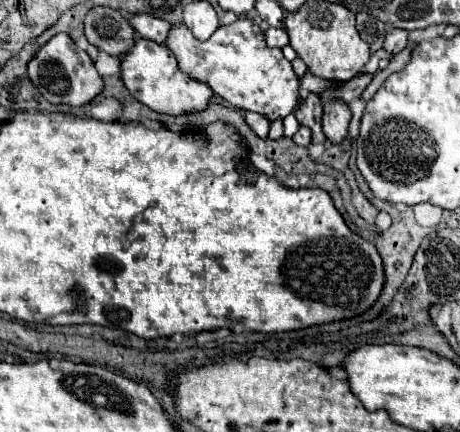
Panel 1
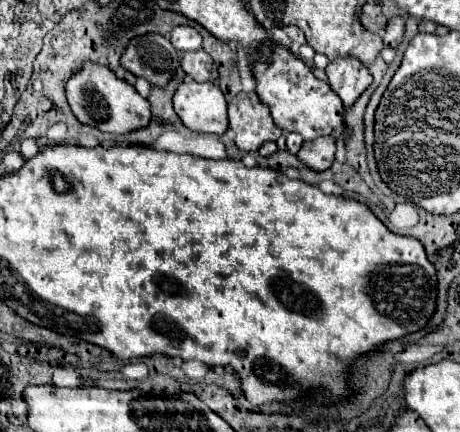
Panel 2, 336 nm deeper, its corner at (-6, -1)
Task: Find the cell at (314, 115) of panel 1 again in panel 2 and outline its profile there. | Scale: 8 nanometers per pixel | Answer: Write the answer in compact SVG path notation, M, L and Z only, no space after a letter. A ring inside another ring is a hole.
M314 138L302 144L302 148L298 150L298 158L302 164L306 164L310 170L322 172L328 170L334 162L334 152L336 152L336 142L334 138Z

